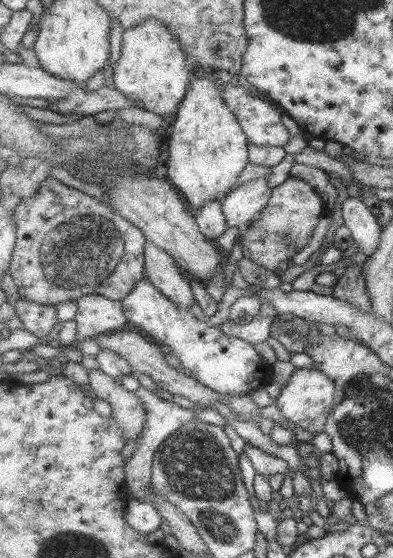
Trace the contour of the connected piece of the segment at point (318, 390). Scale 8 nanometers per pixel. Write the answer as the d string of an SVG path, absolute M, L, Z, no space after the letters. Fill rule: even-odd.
M311 366L295 369L287 382L275 399L283 417L313 435L323 432L336 405L336 383L325 372Z

